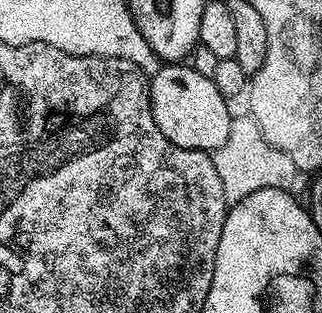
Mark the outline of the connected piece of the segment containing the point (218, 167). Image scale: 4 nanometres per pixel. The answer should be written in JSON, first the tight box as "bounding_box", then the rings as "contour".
{"bounding_box":[212,117,299,205],"contour":[[[252,117],[234,118],[231,129],[227,133],[227,141],[212,152],[215,173],[219,173],[219,181],[223,184],[223,197],[226,204],[232,205],[243,201],[250,193],[258,189],[281,189],[290,193],[296,192],[299,172],[297,166],[285,153],[279,153],[259,133],[259,125],[255,125]]]}

